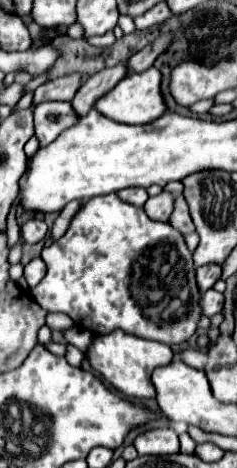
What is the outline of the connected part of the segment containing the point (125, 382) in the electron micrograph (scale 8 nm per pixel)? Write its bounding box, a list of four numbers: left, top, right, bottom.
[85,329,173,399]

